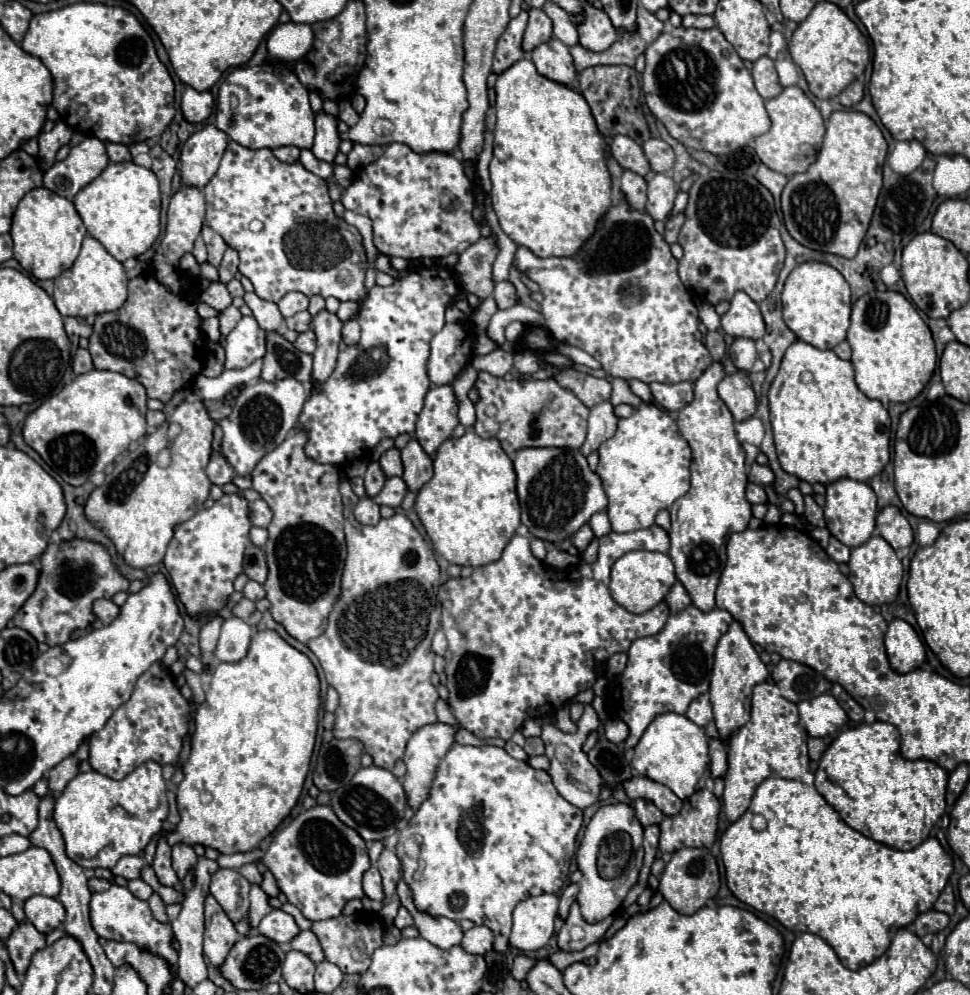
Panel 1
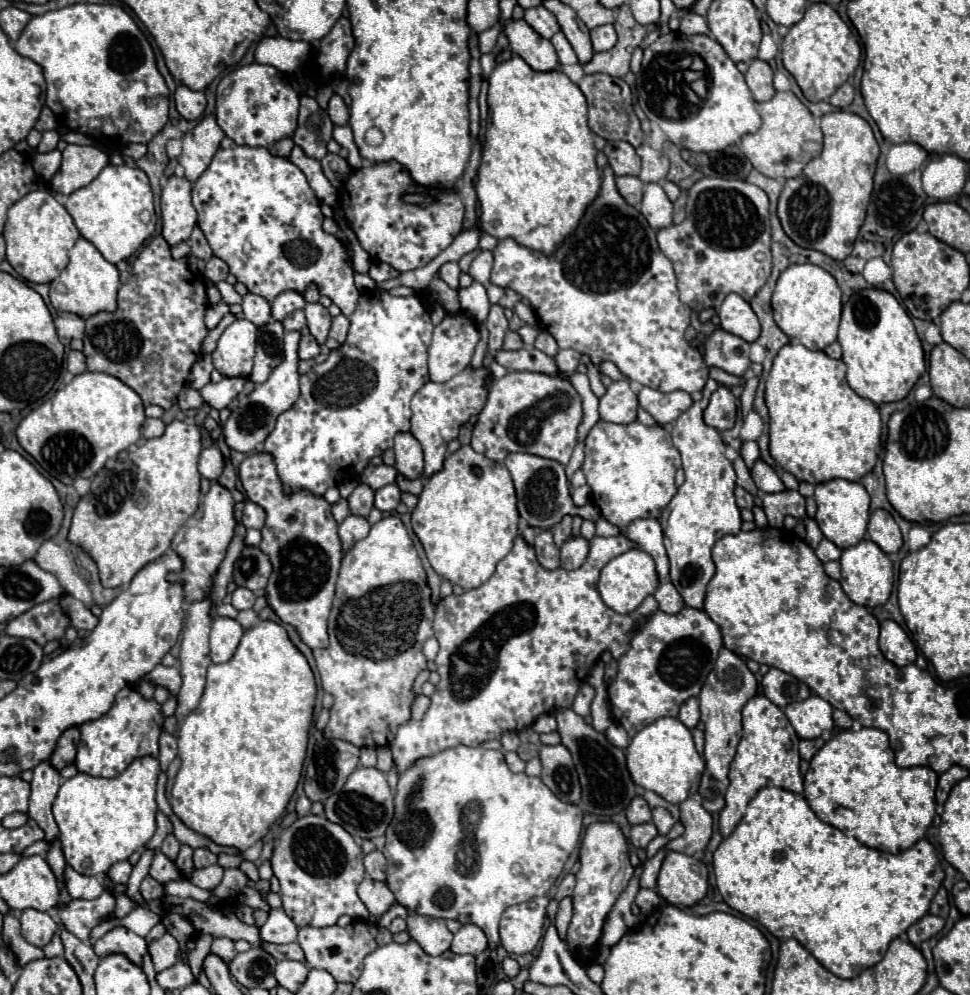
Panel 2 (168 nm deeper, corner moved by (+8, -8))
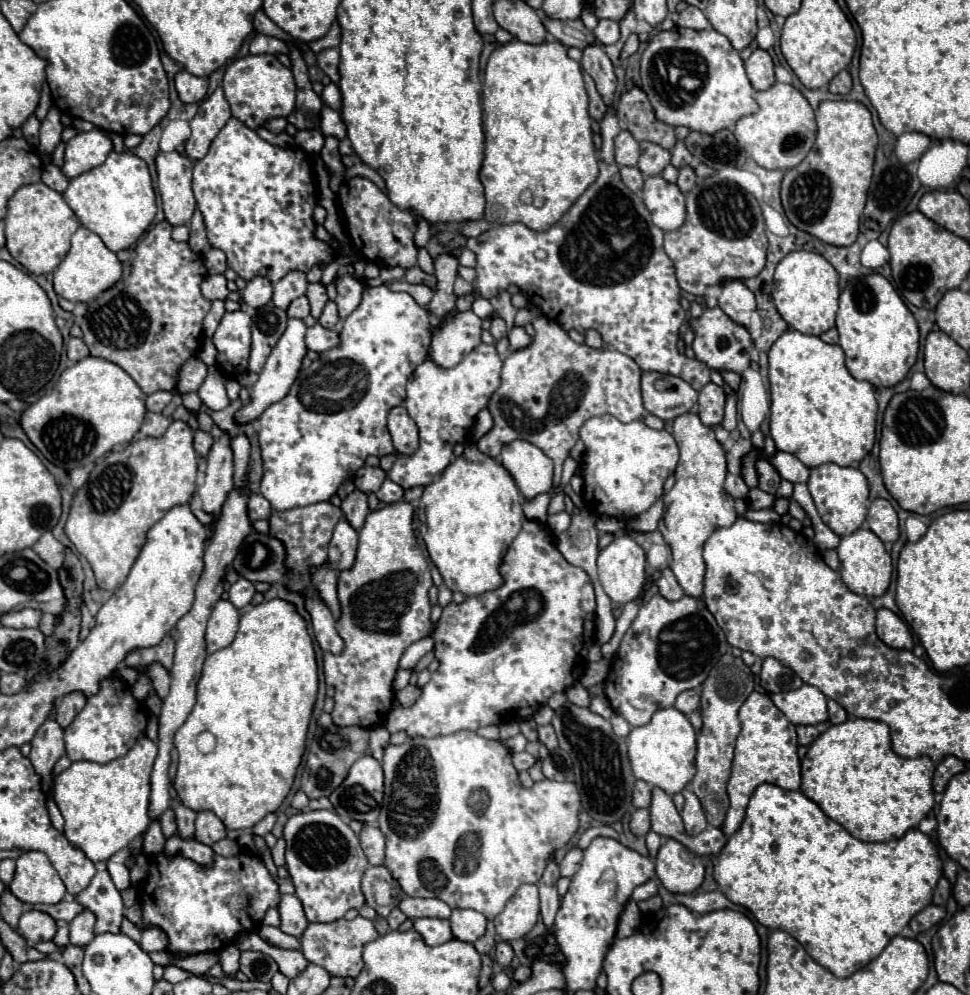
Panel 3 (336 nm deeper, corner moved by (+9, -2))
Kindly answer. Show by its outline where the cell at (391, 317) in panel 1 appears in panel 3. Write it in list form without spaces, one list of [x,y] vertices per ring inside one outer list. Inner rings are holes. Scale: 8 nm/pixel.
[[[377,286],[377,288],[365,288],[363,292],[363,300],[357,306],[357,310],[353,314],[349,314],[343,320],[343,328],[339,332],[339,344],[323,354],[319,354],[317,360],[313,360],[313,364],[307,370],[301,370],[297,380],[293,382],[289,394],[281,400],[271,404],[259,418],[259,446],[261,446],[261,454],[263,454],[263,478],[261,478],[261,496],[265,496],[269,500],[269,504],[273,506],[273,510],[289,510],[295,506],[307,506],[307,504],[315,504],[315,502],[323,502],[329,500],[337,488],[345,482],[351,480],[351,476],[365,464],[367,456],[385,456],[393,452],[393,444],[391,444],[391,434],[387,430],[387,414],[395,408],[401,406],[405,400],[405,384],[407,380],[413,376],[415,368],[427,360],[429,356],[429,342],[431,342],[431,318],[429,312],[425,308],[421,308],[407,292],[391,292],[387,286]]]

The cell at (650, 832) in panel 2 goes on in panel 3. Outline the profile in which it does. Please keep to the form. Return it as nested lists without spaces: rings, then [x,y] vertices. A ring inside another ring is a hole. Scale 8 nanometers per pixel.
[[[647,808],[633,810],[629,828],[631,828],[631,832],[633,832],[635,836],[647,836],[647,832],[651,830],[651,822],[649,822],[649,810],[647,810]]]

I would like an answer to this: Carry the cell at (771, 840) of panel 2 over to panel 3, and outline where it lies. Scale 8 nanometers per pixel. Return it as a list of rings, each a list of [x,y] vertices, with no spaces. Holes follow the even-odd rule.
[[[761,784],[751,800],[749,800],[749,806],[747,806],[747,814],[745,814],[745,820],[741,822],[739,830],[727,838],[727,844],[723,846],[723,850],[717,854],[715,858],[715,868],[713,868],[713,876],[721,888],[721,892],[733,902],[733,904],[739,904],[743,908],[747,908],[755,920],[771,930],[785,930],[787,934],[791,934],[793,938],[797,938],[797,942],[801,942],[801,946],[805,946],[807,954],[821,966],[825,966],[827,970],[831,970],[837,978],[847,978],[851,974],[855,974],[859,968],[867,966],[873,958],[877,958],[883,948],[889,944],[889,940],[897,934],[901,934],[901,930],[909,924],[909,920],[921,912],[925,906],[931,904],[931,898],[933,898],[933,890],[937,886],[937,880],[941,878],[941,870],[943,870],[943,864],[941,864],[941,858],[939,858],[936,845],[927,834],[923,834],[921,830],[909,830],[903,838],[899,840],[889,840],[889,842],[863,842],[863,840],[857,840],[853,838],[841,824],[833,822],[829,816],[823,814],[823,810],[813,802],[809,800],[803,792],[795,790],[783,790],[775,784]]]

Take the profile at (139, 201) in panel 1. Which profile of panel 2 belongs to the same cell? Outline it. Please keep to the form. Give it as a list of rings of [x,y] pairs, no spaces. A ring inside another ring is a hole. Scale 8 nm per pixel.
[[[108,164],[88,186],[66,198],[66,210],[74,218],[80,234],[90,240],[112,264],[134,256],[156,228],[154,198],[148,176],[144,170],[130,168],[126,164]]]

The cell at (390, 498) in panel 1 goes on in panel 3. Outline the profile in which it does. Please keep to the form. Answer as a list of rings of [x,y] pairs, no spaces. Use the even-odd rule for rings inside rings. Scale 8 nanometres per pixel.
[[[387,478],[375,494],[383,504],[393,504],[393,502],[399,502],[403,498],[403,488]]]

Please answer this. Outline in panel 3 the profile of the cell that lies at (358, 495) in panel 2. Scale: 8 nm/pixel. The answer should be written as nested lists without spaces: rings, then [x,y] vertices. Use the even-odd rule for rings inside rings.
[[[353,490],[341,504],[341,510],[347,518],[347,522],[359,530],[363,524],[365,524],[365,518],[369,514],[369,508],[367,508],[367,494],[361,492],[361,490]]]

